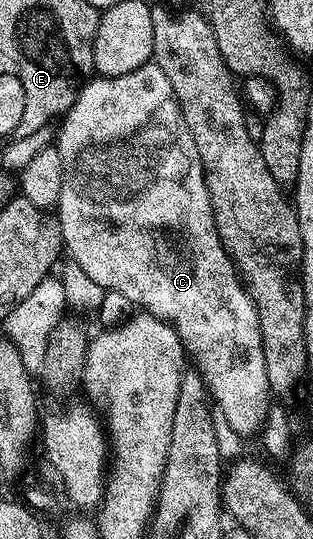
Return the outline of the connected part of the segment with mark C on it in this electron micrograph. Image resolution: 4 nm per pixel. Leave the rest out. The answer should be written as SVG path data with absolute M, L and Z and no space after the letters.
M154 62L138 66L130 74L121 76L101 76L89 79L80 89L74 106L65 112L59 121L60 133L54 140L54 147L62 158L62 194L58 205L58 219L67 255L82 270L87 277L92 278L105 292L117 292L130 298L130 302L137 309L165 320L175 328L178 338L184 343L185 353L196 355L198 370L208 387L212 403L218 409L219 415L224 416L230 426L243 438L255 437L264 425L264 418L268 413L274 397L268 389L266 378L266 354L262 350L262 330L258 326L258 310L244 289L240 281L240 274L236 271L228 252L222 246L222 238L218 234L218 226L214 222L214 210L210 202L210 190L204 177L202 158L198 158L198 150L194 146L194 138L190 134L190 126L186 126L186 118L182 118L182 110L178 106L178 98L174 98L174 86L170 86L170 78L162 74L162 70Z

